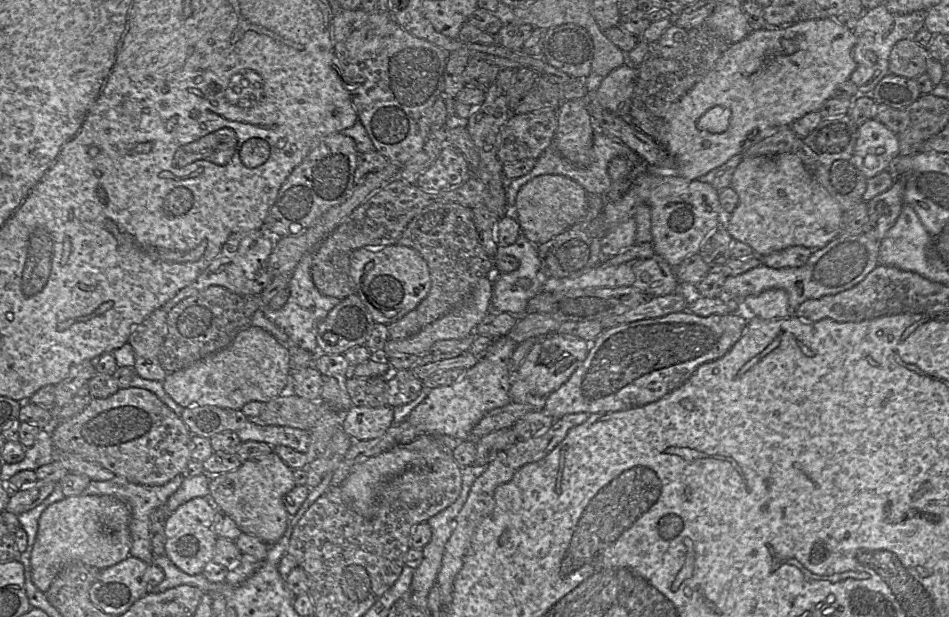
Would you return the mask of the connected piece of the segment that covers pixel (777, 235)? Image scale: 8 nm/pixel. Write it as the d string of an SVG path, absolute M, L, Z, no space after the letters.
M795 154L743 157L732 174L730 187L737 193L738 203L729 215L726 229L732 239L750 246L757 256L767 255L791 246L803 246L813 252L824 247L840 234L843 213L841 207L808 173Z

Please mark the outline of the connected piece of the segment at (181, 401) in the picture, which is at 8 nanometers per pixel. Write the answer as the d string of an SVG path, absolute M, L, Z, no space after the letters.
M248 325L230 345L196 363L168 373L164 391L180 406L217 406L241 410L251 402L267 403L290 388L290 353L270 333Z

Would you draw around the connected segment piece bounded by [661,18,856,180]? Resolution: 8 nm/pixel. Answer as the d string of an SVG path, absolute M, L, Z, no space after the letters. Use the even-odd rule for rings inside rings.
M828 18L799 21L781 28L762 28L749 32L740 42L730 44L715 66L681 99L673 103L662 118L661 145L674 159L676 173L688 180L696 180L732 156L773 135L779 127L789 126L807 113L818 110L824 101L831 98L833 90L847 81L855 70L855 44L853 31ZM714 106L726 108L727 128L716 133L698 129L700 117Z

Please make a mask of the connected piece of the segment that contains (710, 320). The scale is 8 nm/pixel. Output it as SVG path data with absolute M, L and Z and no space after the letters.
M686 309L606 329L590 343L585 360L563 385L542 400L539 409L558 420L567 414L614 412L655 402L684 383L701 364L726 354L741 337L747 320L748 314L742 312L699 316Z

